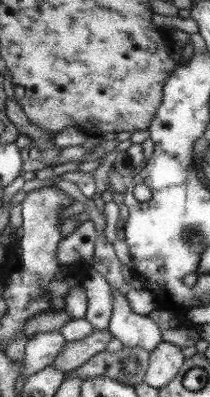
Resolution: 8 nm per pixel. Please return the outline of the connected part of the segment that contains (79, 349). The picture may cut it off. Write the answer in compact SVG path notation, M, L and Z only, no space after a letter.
M93 329L91 335L84 339L65 342L59 348L59 353L55 355L50 366L63 372L70 372L85 363L91 356L104 351L107 341L111 338L108 330L99 331Z

